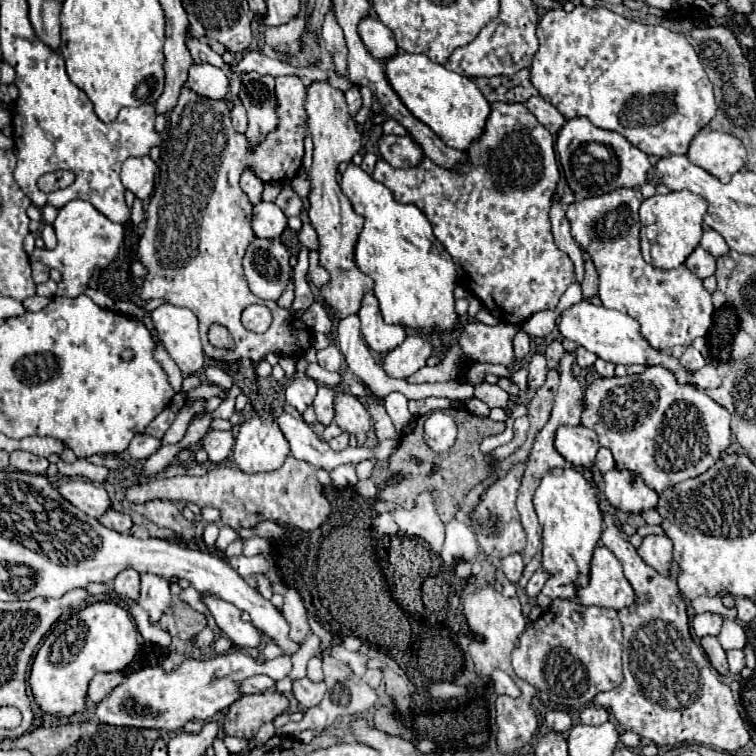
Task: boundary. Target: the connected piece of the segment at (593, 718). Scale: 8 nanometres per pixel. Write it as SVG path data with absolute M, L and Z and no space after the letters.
M587 706L579 712L579 722L581 724L591 724L591 726L599 726L603 722L607 722L607 710L599 708L599 706Z

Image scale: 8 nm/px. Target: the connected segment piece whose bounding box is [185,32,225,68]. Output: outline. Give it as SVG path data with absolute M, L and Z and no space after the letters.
M187 32L185 36L187 36L187 48L189 48L189 52L191 52L191 56L193 56L193 60L197 64L207 62L207 64L213 64L217 68L223 68L225 66L223 58L219 54L215 54L205 42L201 42L199 38L195 38L191 32Z

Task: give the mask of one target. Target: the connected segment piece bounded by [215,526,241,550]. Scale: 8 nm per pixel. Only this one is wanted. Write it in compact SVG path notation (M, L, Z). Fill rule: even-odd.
M221 526L221 532L219 532L219 538L217 538L217 544L215 546L219 550L225 550L235 540L241 540L241 536L237 534L237 530L231 528L231 526Z

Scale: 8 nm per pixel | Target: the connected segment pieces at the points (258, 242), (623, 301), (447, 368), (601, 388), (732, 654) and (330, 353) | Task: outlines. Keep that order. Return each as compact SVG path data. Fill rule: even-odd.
M255 238L243 258L245 278L249 288L261 300L277 300L291 280L289 250L281 240Z
M619 188L607 196L585 198L567 208L571 234L591 256L599 272L599 298L605 308L629 314L641 324L643 336L653 348L667 350L687 346L695 338L705 337L713 324L715 308L711 294L705 294L701 278L685 268L659 270L647 264L639 250L639 204L643 196L637 188Z
M453 346L447 356L437 366L423 366L413 376L407 378L411 384L423 384L423 382L449 382L455 380L457 372L463 368L465 356L459 346Z
M661 366L645 368L635 376L593 380L585 388L585 410L581 416L581 424L595 430L601 446L607 446L613 452L617 468L633 472L633 478L641 478L657 494L709 470L731 444L729 422L731 414L727 408L693 386L681 386L675 376Z
M729 650L727 658L729 658L729 672L739 674L741 668L745 666L745 652L743 650Z
M329 344L325 350L319 350L317 360L323 368L327 368L331 372L337 372L341 368L341 352L335 344Z

